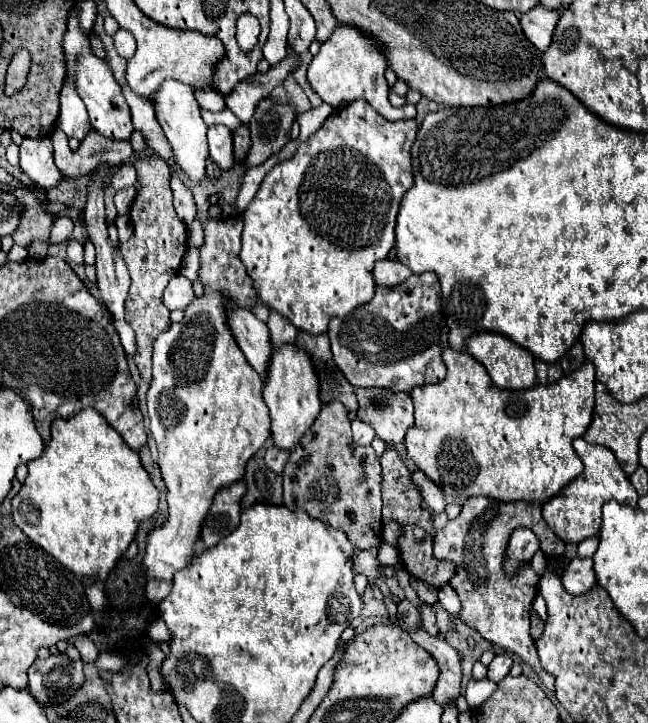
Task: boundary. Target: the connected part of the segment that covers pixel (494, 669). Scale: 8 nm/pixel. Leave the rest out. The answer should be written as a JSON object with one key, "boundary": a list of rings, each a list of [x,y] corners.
{"boundary":[[[509,653],[495,655],[495,659],[489,663],[489,673],[487,673],[487,677],[497,683],[497,681],[501,681],[501,679],[509,673],[511,665],[513,665],[513,659],[511,659]]]}

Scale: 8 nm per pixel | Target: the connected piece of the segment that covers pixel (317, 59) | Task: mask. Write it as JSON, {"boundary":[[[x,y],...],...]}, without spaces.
{"boundary":[[[339,25],[335,33],[321,45],[321,51],[313,57],[307,69],[307,81],[313,91],[333,107],[345,107],[355,99],[367,99],[385,119],[399,121],[399,119],[413,119],[417,115],[416,106],[408,103],[406,109],[391,107],[387,93],[389,85],[385,81],[385,67],[387,59],[381,55],[381,49],[375,41],[365,37],[359,29]]]}

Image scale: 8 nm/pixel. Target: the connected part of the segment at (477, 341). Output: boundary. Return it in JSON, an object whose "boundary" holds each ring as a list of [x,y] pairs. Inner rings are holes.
{"boundary":[[[473,335],[467,353],[483,363],[499,387],[523,389],[533,387],[537,381],[533,367],[535,357],[511,339],[505,339],[505,335]]]}

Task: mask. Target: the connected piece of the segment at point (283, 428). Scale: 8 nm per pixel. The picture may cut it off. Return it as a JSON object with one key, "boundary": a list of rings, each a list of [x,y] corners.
{"boundary":[[[295,345],[273,351],[263,387],[263,399],[271,411],[271,435],[275,445],[279,449],[291,451],[321,411],[321,399],[317,395],[317,373],[313,371],[313,359],[309,359],[307,351],[301,351]]]}

